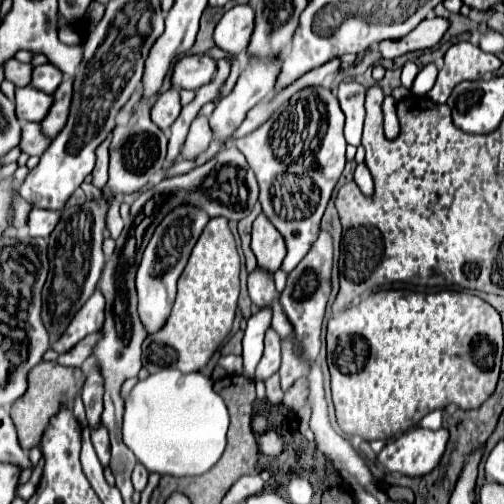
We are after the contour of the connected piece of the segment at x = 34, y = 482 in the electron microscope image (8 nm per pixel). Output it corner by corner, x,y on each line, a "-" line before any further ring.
34,467
31,478
17,489
17,496
23,498
25,501
28,501
29,498
31,498
31,496
33,496
33,494
35,493
42,473
43,468
41,468
41,472
37,472

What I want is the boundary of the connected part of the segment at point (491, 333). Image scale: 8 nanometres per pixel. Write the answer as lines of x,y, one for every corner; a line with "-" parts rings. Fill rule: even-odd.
409,290
373,292
327,324
327,360
337,424
347,436
357,434
373,442
399,436
417,426
431,410
449,404
475,410
495,392
501,374
501,354
503,328
499,312
473,294
455,290
437,294

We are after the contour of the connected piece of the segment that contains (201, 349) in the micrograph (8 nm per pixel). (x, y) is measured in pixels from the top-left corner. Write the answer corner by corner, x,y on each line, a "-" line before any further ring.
211,218
197,240
191,258
179,278
179,292
165,326
143,342
143,366
155,374
161,368
199,372
231,332
239,298
241,260
227,218

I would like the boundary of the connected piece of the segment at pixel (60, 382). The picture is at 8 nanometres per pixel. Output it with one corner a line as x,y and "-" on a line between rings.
41,362
29,372
29,388
11,406
11,418
15,422
17,434
19,434
19,444
23,450
31,450
39,446
43,430
47,428
47,422
63,408
63,406
73,406
73,400
77,394
81,394
81,388
85,384
85,374
81,368
67,368
57,362

